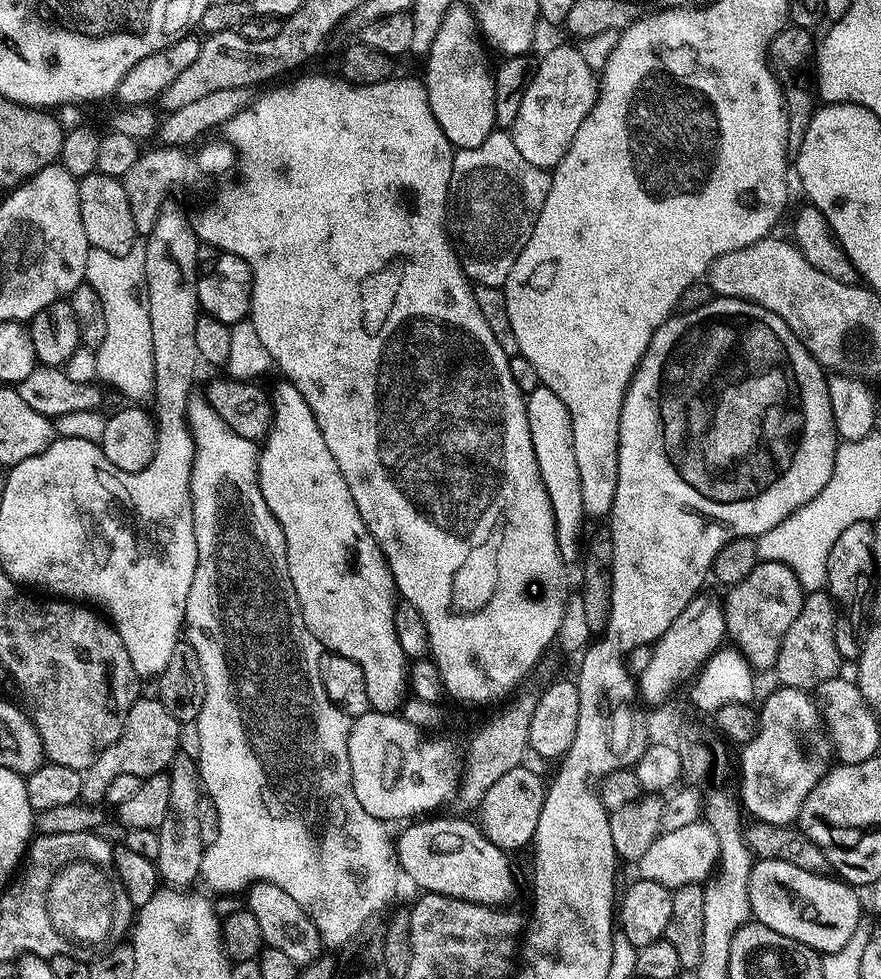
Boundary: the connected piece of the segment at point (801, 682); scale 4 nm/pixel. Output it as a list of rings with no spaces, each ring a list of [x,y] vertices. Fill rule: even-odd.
[[[827,591],[805,595],[802,610],[798,610],[798,618],[794,618],[790,630],[786,630],[778,650],[774,675],[783,687],[816,690],[822,682],[832,680],[841,671],[842,661],[834,642],[837,611],[836,601]]]

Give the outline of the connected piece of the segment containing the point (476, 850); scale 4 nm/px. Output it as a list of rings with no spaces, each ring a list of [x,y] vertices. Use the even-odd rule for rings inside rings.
[[[439,816],[417,819],[405,827],[409,828],[400,837],[395,837],[396,858],[401,873],[407,879],[409,876],[424,892],[437,892],[475,904],[494,906],[503,903],[512,888],[509,855],[486,838],[479,823]]]

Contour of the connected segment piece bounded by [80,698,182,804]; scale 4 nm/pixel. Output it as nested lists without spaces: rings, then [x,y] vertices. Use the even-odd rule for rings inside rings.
[[[138,698],[134,706],[130,706],[126,722],[122,726],[122,734],[118,734],[116,741],[106,746],[106,750],[98,754],[95,762],[84,769],[80,795],[83,803],[100,804],[106,794],[106,786],[110,786],[110,781],[118,778],[118,774],[134,774],[143,778],[165,771],[181,751],[180,721],[174,718],[174,714],[170,714],[170,710],[166,710],[159,698],[144,699]]]

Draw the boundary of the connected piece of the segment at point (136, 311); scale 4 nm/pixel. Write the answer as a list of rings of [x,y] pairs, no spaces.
[[[136,243],[132,249],[126,254],[119,256],[118,254],[110,254],[106,250],[98,250],[92,248],[88,253],[88,265],[86,266],[86,274],[84,279],[89,286],[98,294],[98,298],[102,298],[102,310],[106,314],[106,338],[102,341],[102,346],[95,349],[98,358],[98,377],[105,385],[113,384],[118,391],[124,396],[129,396],[129,401],[136,402],[139,396],[147,397],[152,391],[152,375],[154,374],[154,354],[152,353],[152,339],[150,338],[150,310],[148,309],[148,287],[146,286],[146,250],[143,243]]]

